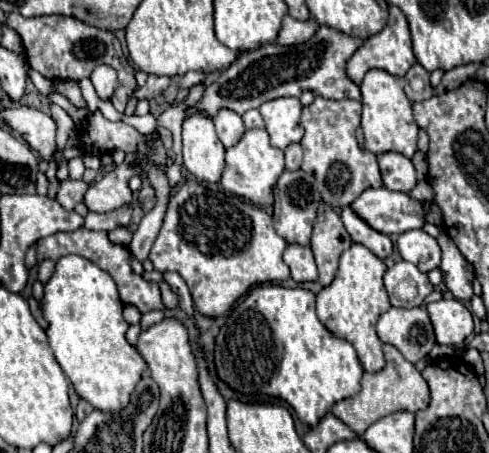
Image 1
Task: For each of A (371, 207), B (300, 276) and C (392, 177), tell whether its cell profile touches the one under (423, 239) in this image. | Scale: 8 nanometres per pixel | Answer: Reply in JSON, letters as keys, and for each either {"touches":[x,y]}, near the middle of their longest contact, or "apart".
{"A":{"touches":[408,230]},"B":"apart","C":"apart"}

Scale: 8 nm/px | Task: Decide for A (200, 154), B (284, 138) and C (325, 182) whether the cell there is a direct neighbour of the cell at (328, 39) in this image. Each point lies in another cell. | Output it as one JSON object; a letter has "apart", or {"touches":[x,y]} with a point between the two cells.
{"A":{"touches":[201,115]},"B":{"touches":[278,98]},"C":{"touches":[338,99]}}

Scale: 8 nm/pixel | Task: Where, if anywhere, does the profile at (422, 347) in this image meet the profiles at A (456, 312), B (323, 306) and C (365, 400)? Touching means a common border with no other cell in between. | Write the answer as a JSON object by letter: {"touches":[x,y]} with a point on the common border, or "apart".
{"A":{"touches":[431,323]},"B":{"touches":[376,323]},"C":{"touches":[400,352]}}

